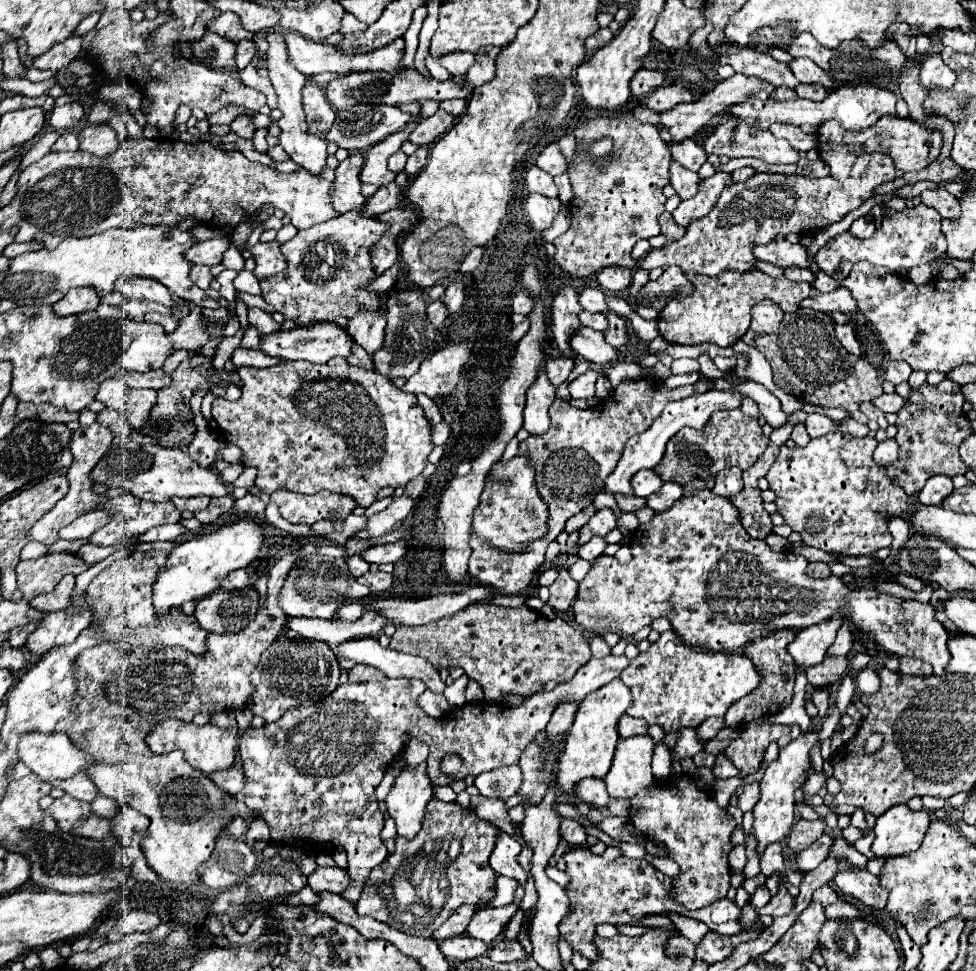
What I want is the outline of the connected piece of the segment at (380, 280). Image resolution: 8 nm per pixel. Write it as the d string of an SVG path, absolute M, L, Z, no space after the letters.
M394 265L392 269L388 269L388 271L384 271L380 277L376 277L370 285L366 285L366 291L376 291L376 293L388 293L392 287L394 287L394 283L396 283L396 277L398 277L398 267Z

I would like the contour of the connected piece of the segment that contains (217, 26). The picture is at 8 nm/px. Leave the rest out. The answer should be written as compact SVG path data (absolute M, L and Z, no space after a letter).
M220 13L216 19L212 19L208 23L208 29L216 31L220 35L226 35L232 41L242 41L242 39L252 39L254 37L254 33L246 31L240 25L240 17L236 13Z

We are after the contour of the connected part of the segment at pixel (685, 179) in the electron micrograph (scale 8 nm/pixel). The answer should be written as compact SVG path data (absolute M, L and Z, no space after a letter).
M672 159L672 165L670 165L670 185L676 189L676 193L682 197L682 199L690 199L696 195L698 191L698 173L692 173L684 167L680 167L674 159Z

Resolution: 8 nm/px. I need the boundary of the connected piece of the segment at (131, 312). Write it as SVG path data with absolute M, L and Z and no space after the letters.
M122 301L122 305L120 305L120 309L128 315L128 317L142 317L142 315L146 315L146 313L150 313L150 311L158 311L158 313L162 313L162 315L170 315L170 309L168 307L164 307L164 305L160 305L160 303L150 303L150 301Z

